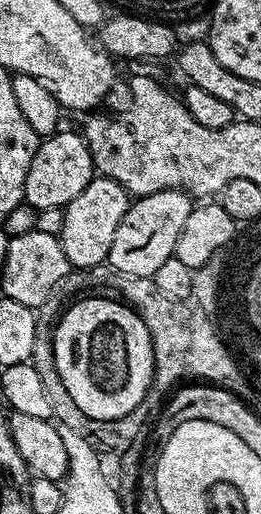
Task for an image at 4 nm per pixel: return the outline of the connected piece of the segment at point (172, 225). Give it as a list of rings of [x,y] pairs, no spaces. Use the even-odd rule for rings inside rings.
[[[166,189],[136,198],[113,235],[112,246],[107,256],[108,266],[124,276],[154,278],[157,268],[161,267],[167,258],[174,256],[177,239],[192,208],[192,198],[183,190]]]

